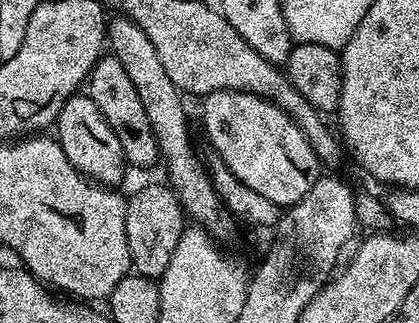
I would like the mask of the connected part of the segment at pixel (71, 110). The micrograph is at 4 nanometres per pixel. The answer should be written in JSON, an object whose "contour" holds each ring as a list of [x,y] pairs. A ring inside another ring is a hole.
{"contour":[[[86,94],[71,96],[62,106],[60,117],[54,125],[54,139],[62,146],[62,154],[82,175],[101,186],[120,186],[124,180],[126,161],[122,154],[122,145],[118,143],[118,134],[110,130],[102,110]]]}

